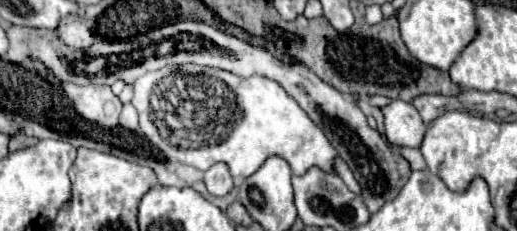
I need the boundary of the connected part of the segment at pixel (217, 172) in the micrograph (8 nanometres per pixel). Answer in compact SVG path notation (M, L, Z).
M225 164L211 166L205 172L203 182L205 182L209 194L213 194L213 196L227 196L231 192L231 188L233 188L233 178L231 178L229 168Z

